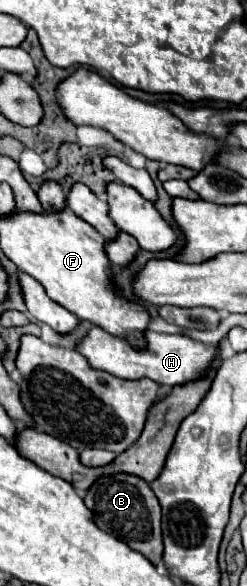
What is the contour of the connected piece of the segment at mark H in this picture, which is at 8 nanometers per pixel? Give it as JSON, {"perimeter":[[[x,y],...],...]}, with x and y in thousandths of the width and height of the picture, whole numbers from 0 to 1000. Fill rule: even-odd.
{"perimeter":[[[368,560],[360,570],[320,584],[320,601],[360,614],[360,621],[385,631],[425,631],[498,648],[611,645],[636,655],[668,655],[700,662],[700,659],[733,659],[838,642],[838,635],[862,628],[854,621],[887,597],[862,587],[798,584],[749,570],[652,570],[652,567],[595,563],[587,577],[595,577],[595,594],[538,597],[498,577],[449,573],[409,560]]]}

